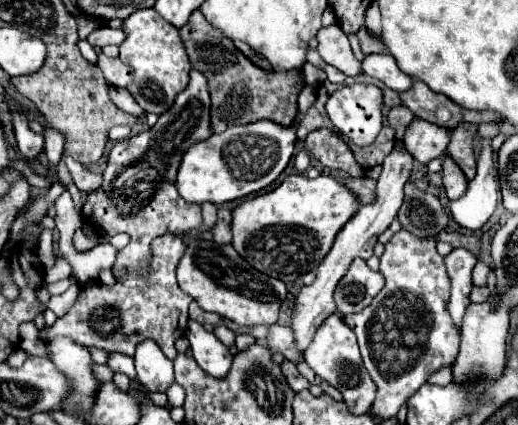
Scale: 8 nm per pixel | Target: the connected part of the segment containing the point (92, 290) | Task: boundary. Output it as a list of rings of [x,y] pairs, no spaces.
[[[165,233],[157,237],[151,245],[151,269],[145,275],[125,273],[111,287],[101,283],[81,287],[75,305],[63,317],[59,317],[55,325],[47,327],[47,339],[55,335],[69,335],[85,347],[97,347],[109,353],[125,353],[129,357],[135,355],[135,347],[141,341],[153,339],[169,359],[175,359],[175,341],[185,335],[187,307],[193,301],[179,289],[175,279],[175,269],[183,255],[185,243],[181,235]]]

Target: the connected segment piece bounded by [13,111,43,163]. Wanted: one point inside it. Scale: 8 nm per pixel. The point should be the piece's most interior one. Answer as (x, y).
(30, 144)

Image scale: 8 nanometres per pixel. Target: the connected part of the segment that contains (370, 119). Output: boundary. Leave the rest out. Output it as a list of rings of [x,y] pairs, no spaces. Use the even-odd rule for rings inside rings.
[[[355,83],[355,85],[345,85],[339,91],[335,91],[329,101],[327,101],[327,113],[337,131],[345,137],[349,137],[357,145],[373,143],[377,133],[383,127],[383,93],[375,85],[365,85],[365,83]]]

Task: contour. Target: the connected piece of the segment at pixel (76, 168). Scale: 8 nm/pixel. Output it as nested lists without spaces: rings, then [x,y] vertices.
[[[70,156],[65,157],[63,161],[67,163],[67,169],[69,169],[69,173],[71,173],[71,177],[73,177],[73,181],[75,181],[75,185],[77,185],[79,191],[93,193],[93,191],[97,191],[101,187],[103,173],[93,171],[93,169],[87,169],[85,165],[73,161],[73,158]]]

